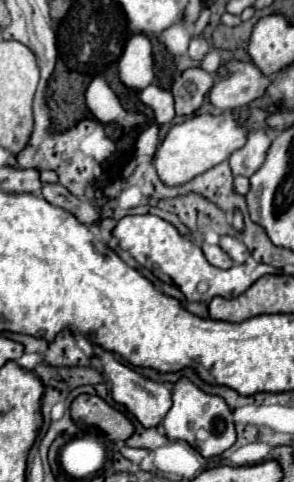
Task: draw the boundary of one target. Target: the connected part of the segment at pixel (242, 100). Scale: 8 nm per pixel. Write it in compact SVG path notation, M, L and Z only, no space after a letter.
M234 59L228 63L228 75L216 81L208 93L210 103L220 111L232 111L244 107L264 95L270 79L262 79L258 69L250 61Z

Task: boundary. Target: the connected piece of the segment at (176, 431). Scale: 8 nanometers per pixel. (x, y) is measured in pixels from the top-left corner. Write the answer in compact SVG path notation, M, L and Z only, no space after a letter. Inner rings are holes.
M182 379L174 385L174 393L172 393L174 405L168 411L168 415L164 417L162 425L166 429L166 437L170 441L186 441L190 443L194 449L198 449L198 453L202 457L216 457L220 453L224 453L226 449L230 449L236 441L236 429L234 429L234 421L232 421L232 411L228 409L228 405L224 403L222 397L216 395L208 395L204 391L200 391L194 383L190 383L188 379ZM204 429L206 431L206 439L198 439L196 433L200 435Z

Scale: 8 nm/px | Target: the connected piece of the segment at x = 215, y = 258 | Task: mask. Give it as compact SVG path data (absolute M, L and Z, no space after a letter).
M204 243L202 245L202 251L204 251L204 255L206 255L206 259L214 265L214 267L220 267L220 269L230 269L234 263L232 263L232 259L218 247L218 245L208 245L208 243Z

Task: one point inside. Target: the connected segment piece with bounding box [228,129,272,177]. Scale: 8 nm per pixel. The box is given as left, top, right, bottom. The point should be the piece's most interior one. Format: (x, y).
(245, 161)

